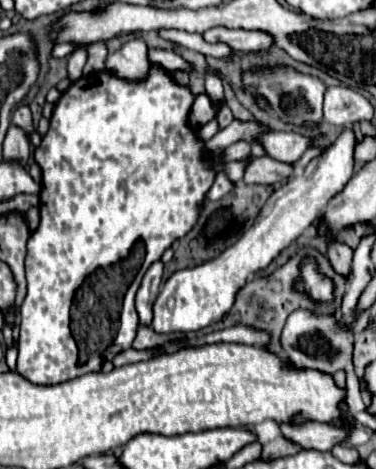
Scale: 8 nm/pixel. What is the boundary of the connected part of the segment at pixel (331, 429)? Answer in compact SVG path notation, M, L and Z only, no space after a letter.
M345 406L345 412L341 412L339 426L329 422L305 422L301 426L281 424L281 430L291 442L301 444L307 450L331 450L335 444L341 444L349 438L353 426L355 426L355 418Z

